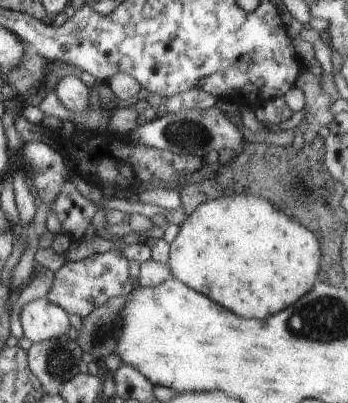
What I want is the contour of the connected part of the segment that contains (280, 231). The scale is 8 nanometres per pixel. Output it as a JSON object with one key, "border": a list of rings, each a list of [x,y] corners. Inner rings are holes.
{"border":[[[236,195],[227,198],[217,198],[215,200],[207,200],[199,204],[185,219],[180,223],[175,238],[168,243],[169,251],[167,265],[171,271],[171,277],[184,283],[193,291],[203,294],[205,297],[218,303],[226,310],[232,311],[239,317],[267,317],[273,313],[277,313],[279,309],[285,309],[287,305],[291,305],[293,301],[297,301],[304,293],[307,293],[317,282],[318,269],[321,261],[321,252],[318,239],[304,225],[296,220],[285,217],[283,212],[277,211],[276,208],[268,201],[262,200],[255,196]]]}

